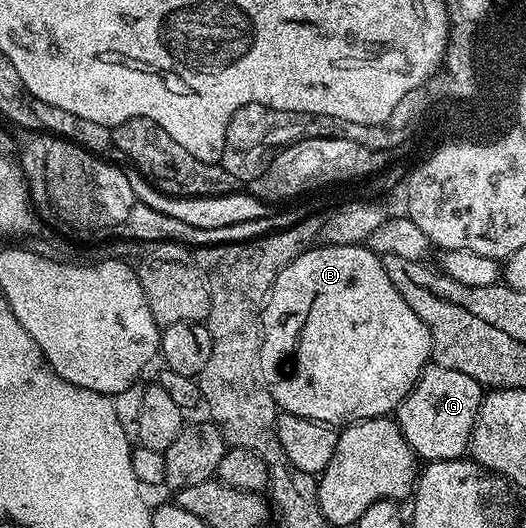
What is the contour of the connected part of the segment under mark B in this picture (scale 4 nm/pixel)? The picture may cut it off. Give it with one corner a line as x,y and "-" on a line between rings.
325,244
315,245
305,250
296,260
292,260
276,276
274,289
266,300
266,309
263,311
263,334
262,351
258,354
258,362
262,365
262,378
270,388
270,394
274,401
285,413
304,416
308,420
323,422
335,428
350,425
351,422
362,422
366,418
381,418
397,411
398,406
412,392
412,388
418,382
422,371
426,369
434,353
434,337
430,330
408,308
408,300
396,292
396,284
388,278
388,272
384,268
382,258
370,251
369,245
359,244
357,246
327,246

